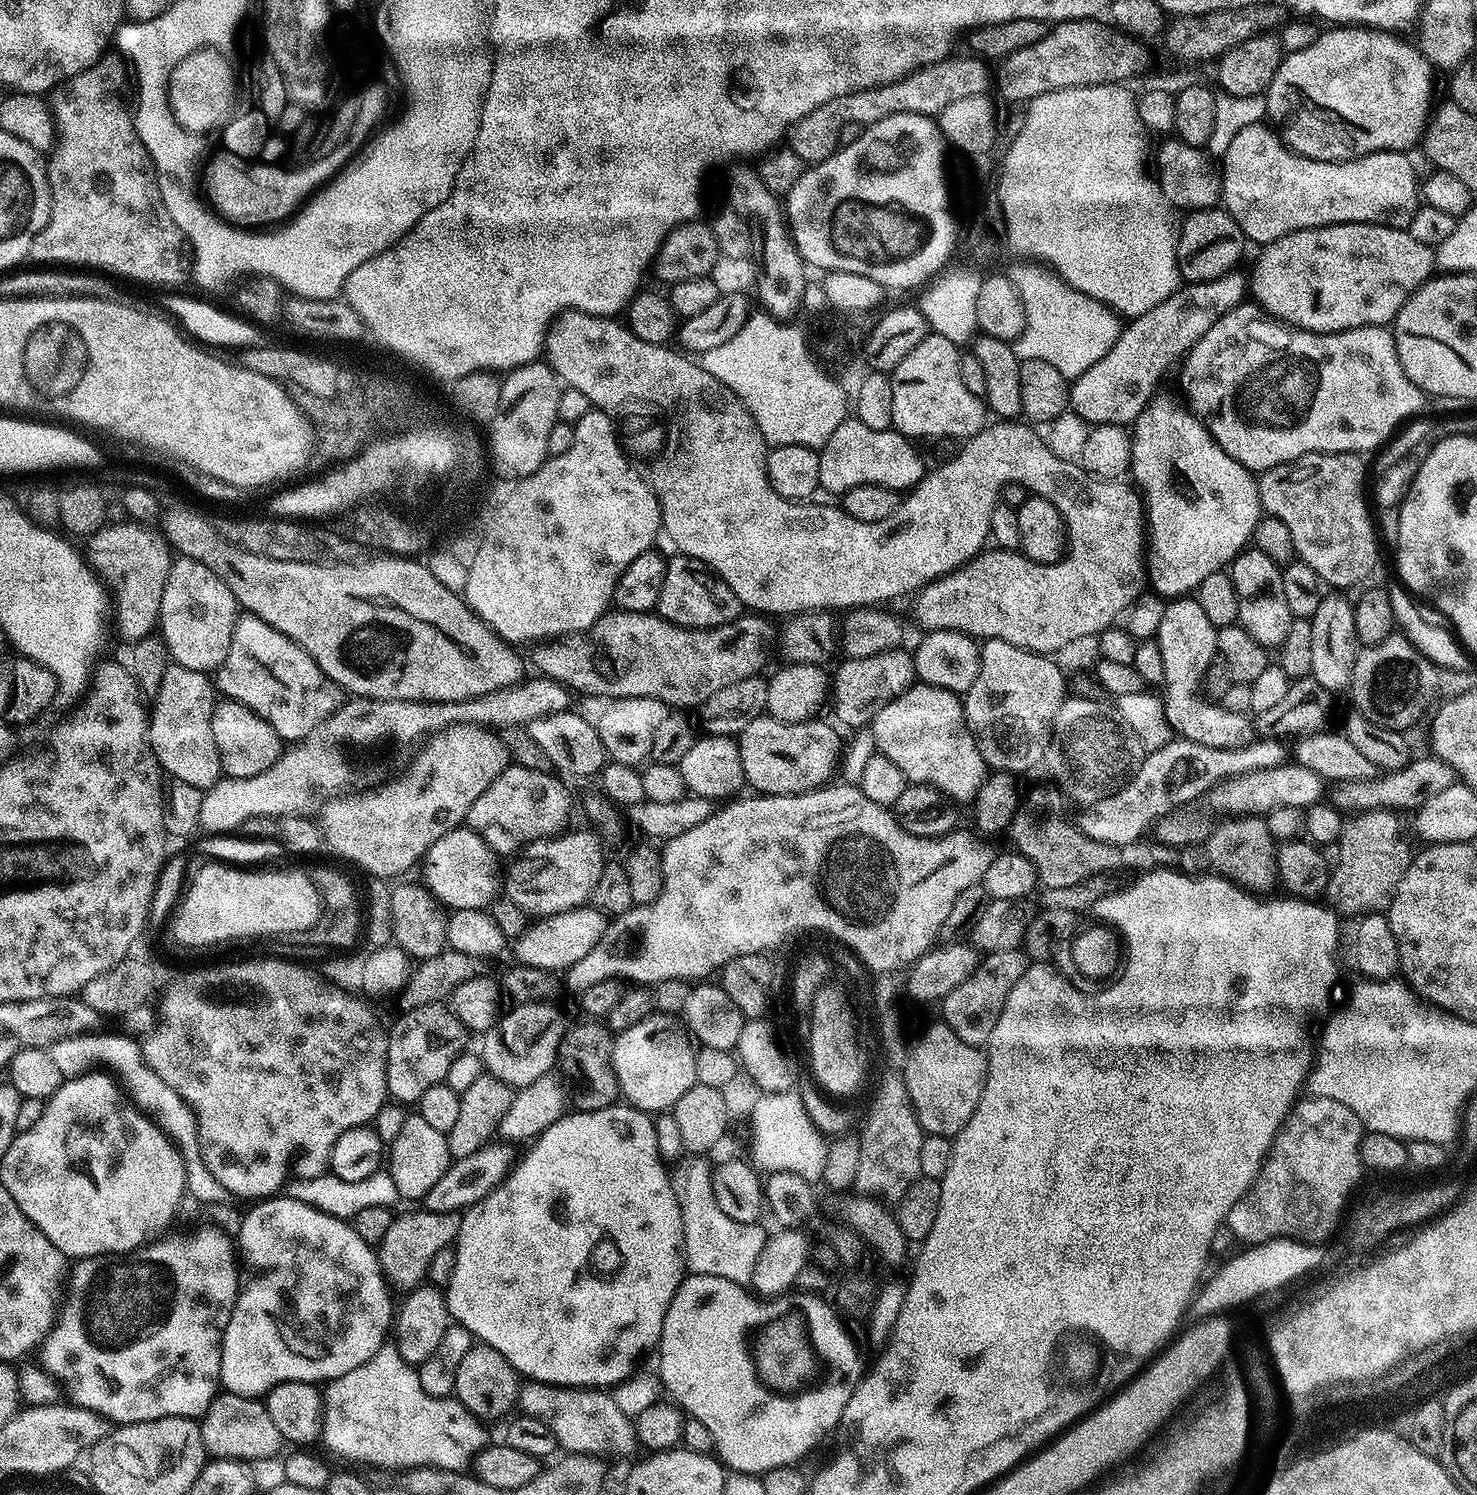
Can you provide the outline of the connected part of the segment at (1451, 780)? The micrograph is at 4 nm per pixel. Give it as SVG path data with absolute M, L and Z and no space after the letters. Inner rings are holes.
M1437 756L1418 759L1415 757L1403 768L1383 774L1373 777L1371 780L1363 780L1360 782L1360 788L1358 788L1358 783L1343 783L1340 792L1341 801L1338 802L1339 807L1346 812L1347 810L1350 810L1349 812L1376 811L1377 808L1390 810L1390 802L1392 802L1392 810L1408 808L1415 811L1430 798L1457 783L1458 780L1457 769L1447 760ZM1374 783L1376 786L1374 786Z

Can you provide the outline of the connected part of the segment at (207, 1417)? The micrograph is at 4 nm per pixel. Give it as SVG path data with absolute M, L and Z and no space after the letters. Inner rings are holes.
M221 1391L199 1421L205 1453L212 1458L255 1462L268 1460L282 1445L278 1426L270 1418L267 1403L250 1396Z

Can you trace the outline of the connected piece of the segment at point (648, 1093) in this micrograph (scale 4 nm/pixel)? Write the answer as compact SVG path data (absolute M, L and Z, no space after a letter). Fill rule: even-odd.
M672 1014L648 1016L638 1022L638 1026L630 1026L630 1030L619 1033L612 1042L612 1065L620 1096L631 1107L649 1114L672 1109L678 1098L682 1098L690 1086L697 1084L695 1061L693 1041L685 1025Z

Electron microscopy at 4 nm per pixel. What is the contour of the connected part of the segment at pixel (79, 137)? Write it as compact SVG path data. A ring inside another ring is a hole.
M105 54L94 66L82 70L66 86L51 93L50 107L58 135L56 146L46 160L52 205L50 218L34 238L28 256L41 260L44 266L85 264L83 267L88 270L99 270L116 278L125 276L140 284L165 284L165 289L172 290L184 280L186 241L162 202L152 159L136 133L134 112L129 97L128 100L124 97L128 80L130 84L127 71L119 55Z

